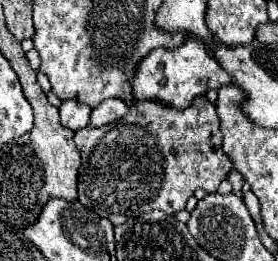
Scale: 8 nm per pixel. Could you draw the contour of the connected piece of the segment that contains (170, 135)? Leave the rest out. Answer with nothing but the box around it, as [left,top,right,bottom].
[74,95,232,225]

